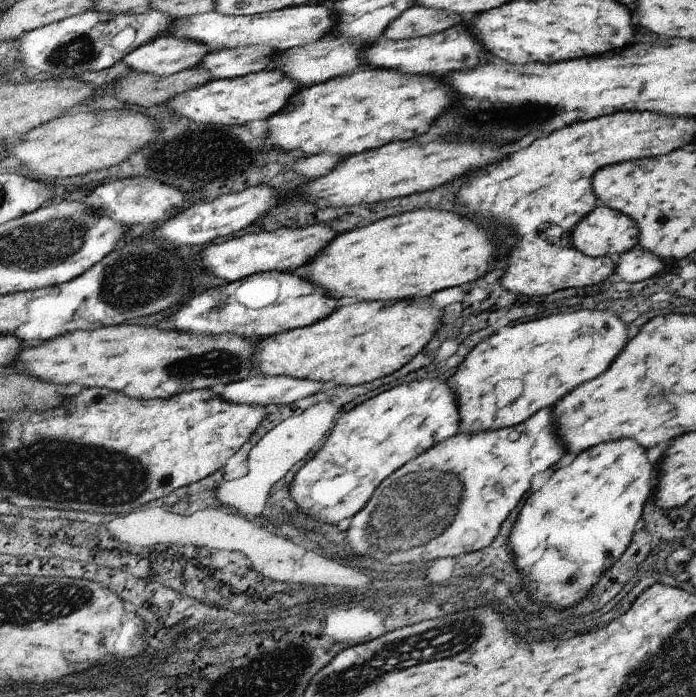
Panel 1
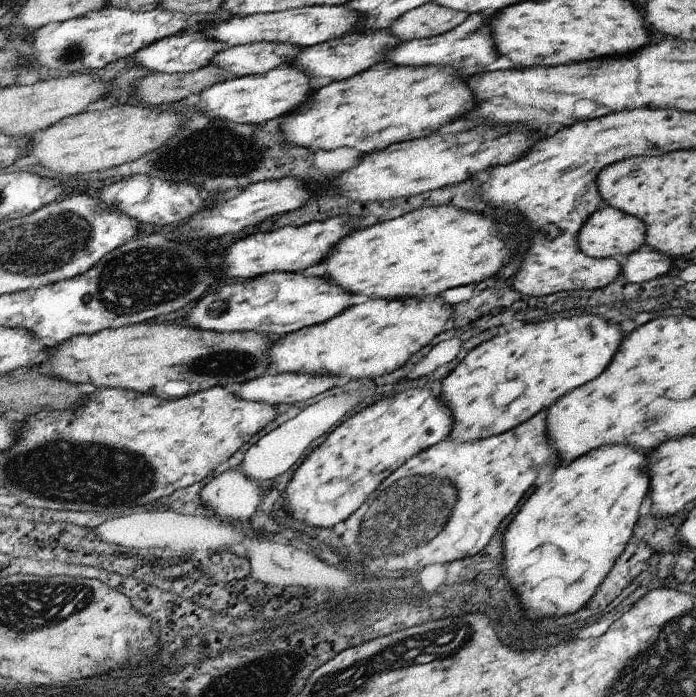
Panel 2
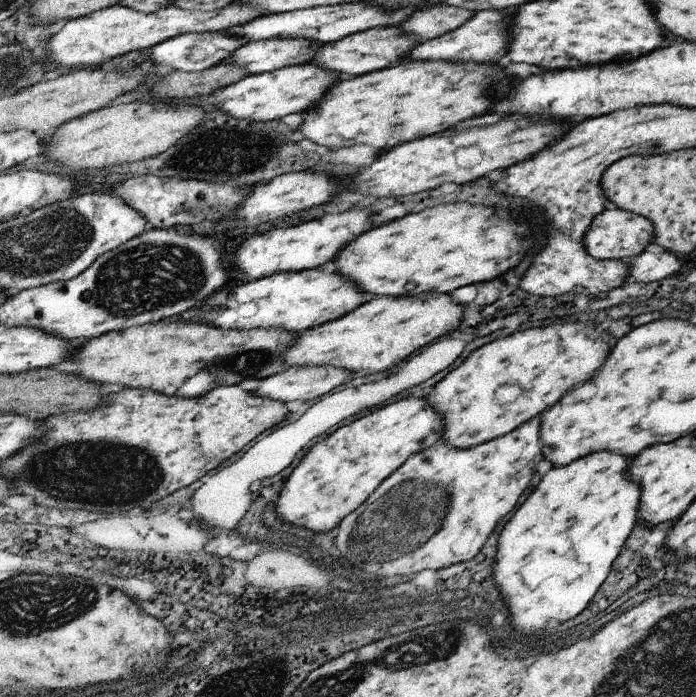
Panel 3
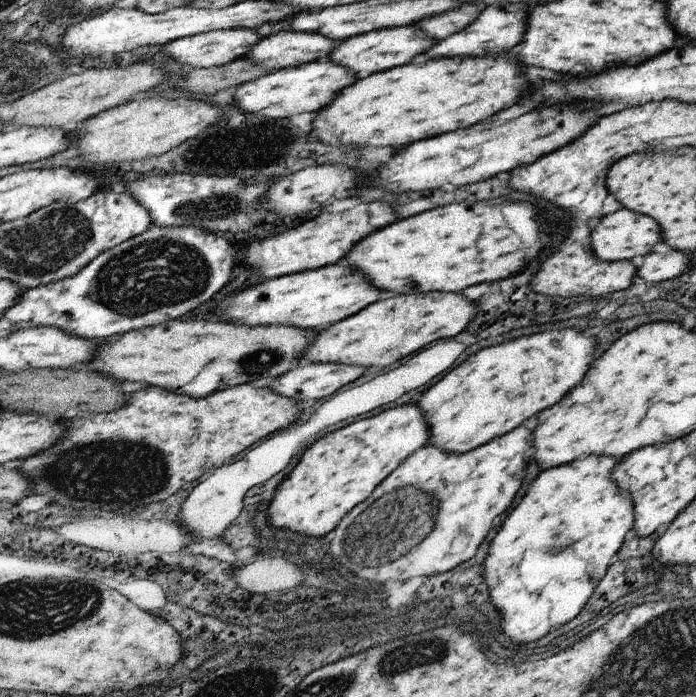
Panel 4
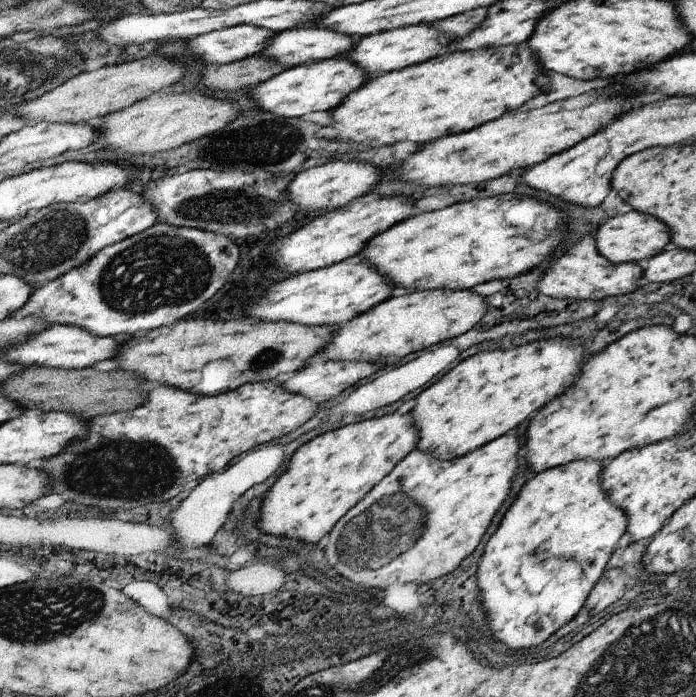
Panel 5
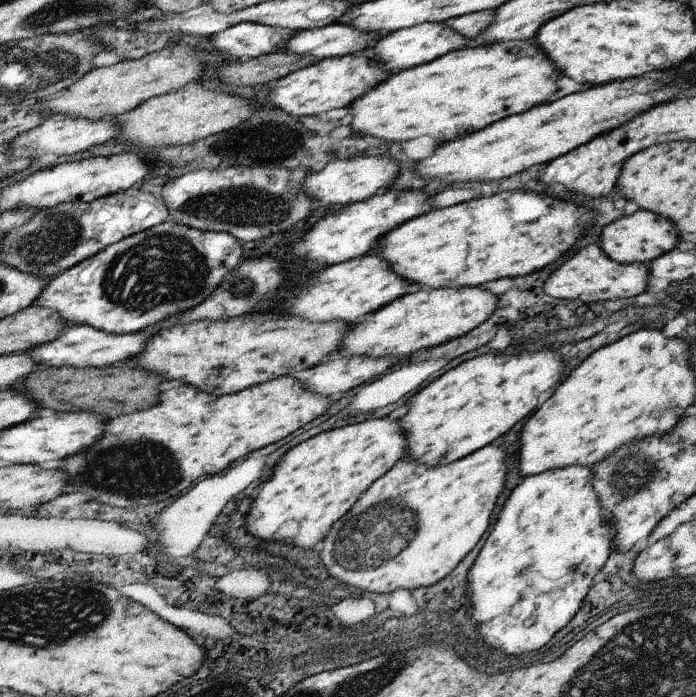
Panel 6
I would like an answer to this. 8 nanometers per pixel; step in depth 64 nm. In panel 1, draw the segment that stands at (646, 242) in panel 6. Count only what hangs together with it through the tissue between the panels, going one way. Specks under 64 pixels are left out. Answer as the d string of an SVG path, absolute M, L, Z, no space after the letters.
M598 206L573 227L570 239L575 250L585 256L608 257L638 246L638 228L618 210Z

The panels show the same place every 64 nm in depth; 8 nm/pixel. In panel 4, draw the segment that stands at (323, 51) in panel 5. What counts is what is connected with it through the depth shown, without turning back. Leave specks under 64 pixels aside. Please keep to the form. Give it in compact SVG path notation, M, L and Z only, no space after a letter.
M279 31L261 39L245 57L260 67L278 70L325 59L340 42L318 32Z

